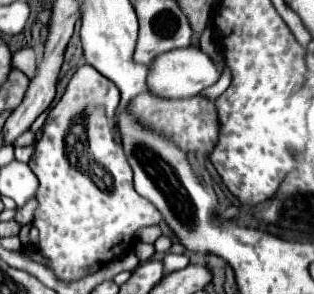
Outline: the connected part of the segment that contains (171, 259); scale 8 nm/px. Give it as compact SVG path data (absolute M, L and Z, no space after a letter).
M167 253L165 259L163 259L163 265L165 265L165 273L179 271L179 269L189 265L189 257L187 255L177 255L177 253Z

